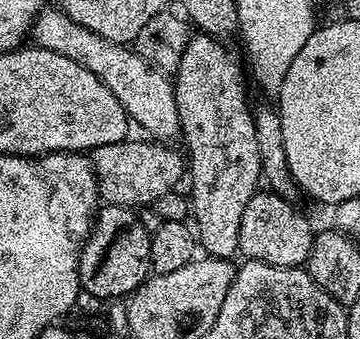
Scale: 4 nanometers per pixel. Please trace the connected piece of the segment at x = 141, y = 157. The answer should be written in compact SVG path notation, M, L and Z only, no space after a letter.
M125 138L91 149L90 159L96 175L96 190L104 204L117 204L123 208L140 210L143 204L155 205L162 194L173 191L186 176L186 160L179 147L151 138L132 140Z

